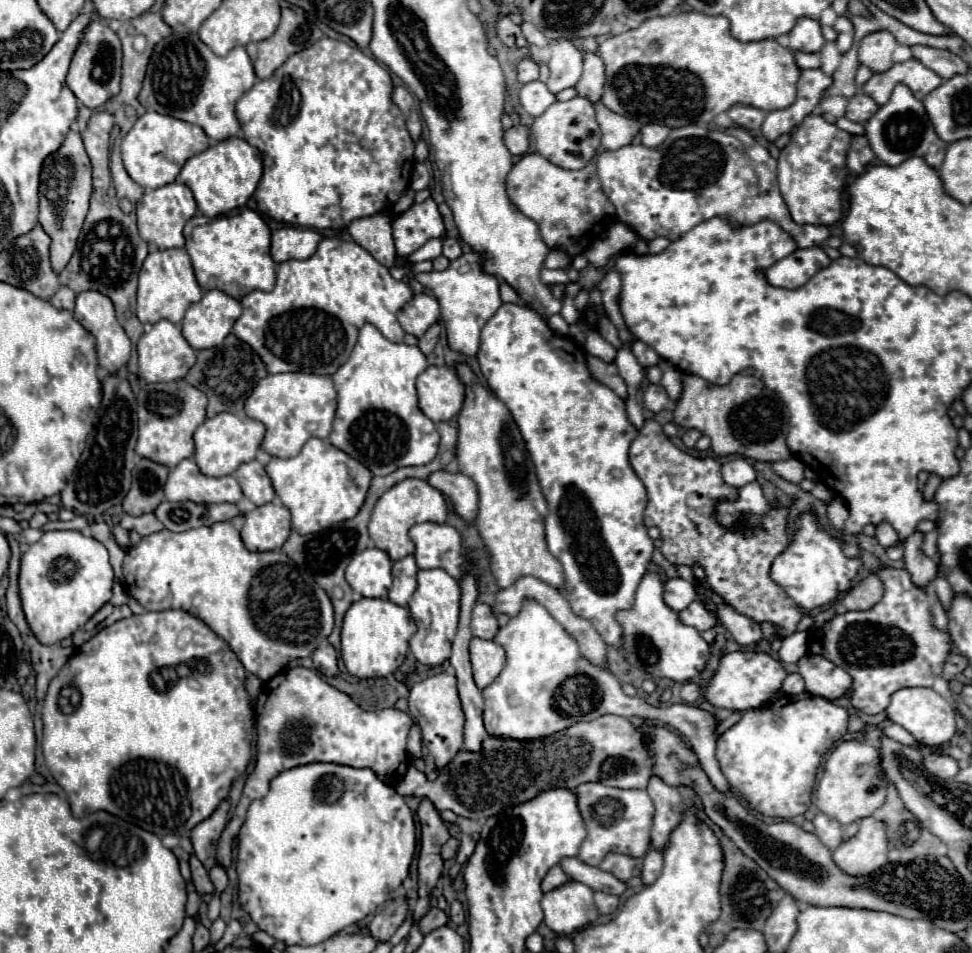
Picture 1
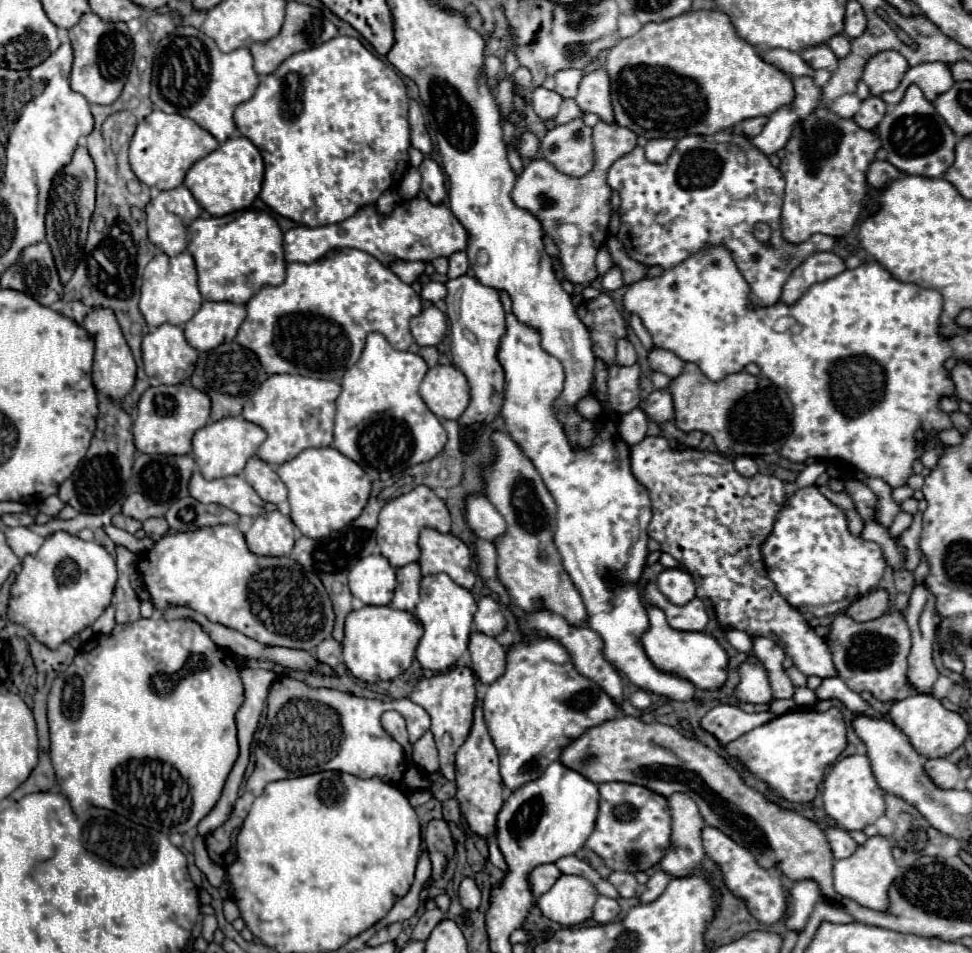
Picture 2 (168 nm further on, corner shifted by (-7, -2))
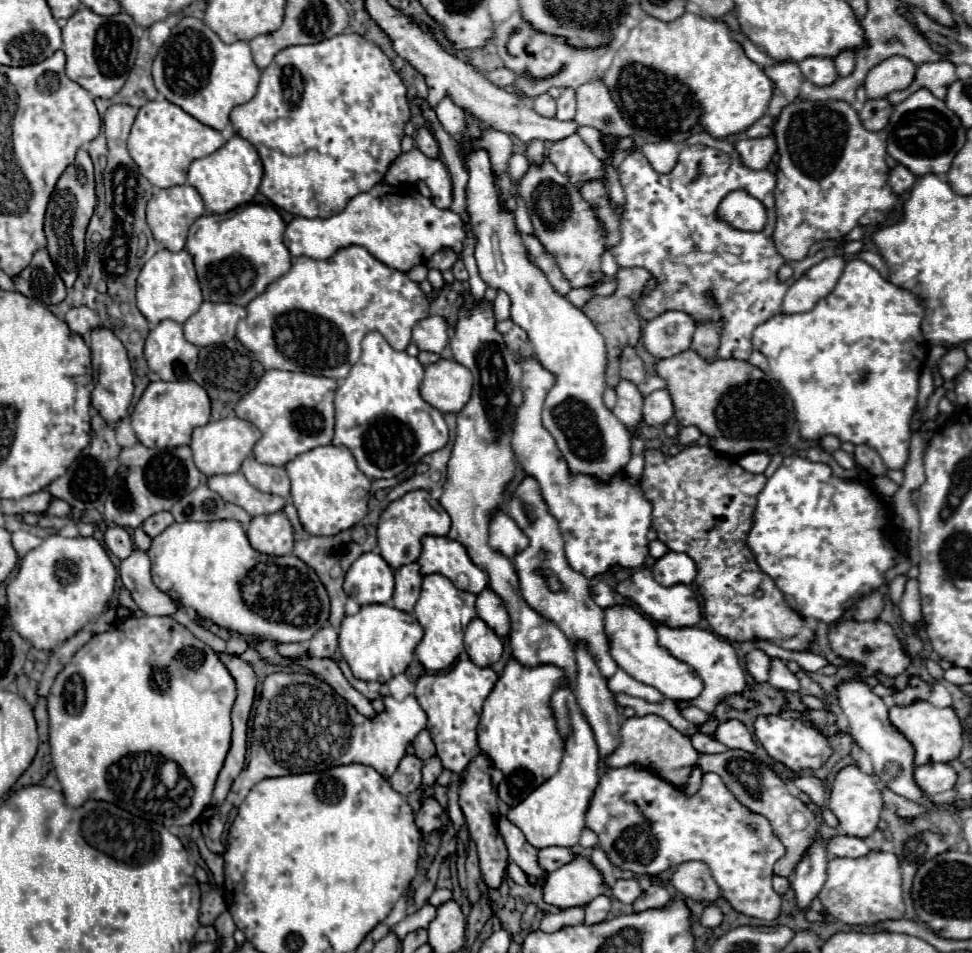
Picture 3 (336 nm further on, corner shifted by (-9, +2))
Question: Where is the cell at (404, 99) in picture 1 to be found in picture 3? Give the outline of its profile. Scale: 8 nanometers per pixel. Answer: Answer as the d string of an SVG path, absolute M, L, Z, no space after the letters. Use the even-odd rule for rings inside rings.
M420 128L420 130L418 130L418 134L416 134L416 144L418 144L418 148L420 148L426 156L438 158L438 142L436 142L436 138L432 136L432 132L430 132L428 128Z

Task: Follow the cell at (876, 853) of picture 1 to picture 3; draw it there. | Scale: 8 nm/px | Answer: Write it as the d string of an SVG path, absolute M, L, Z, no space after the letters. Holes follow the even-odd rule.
M870 850L860 858L832 858L828 862L828 880L818 894L826 912L852 926L872 926L874 922L904 916L900 864L892 852Z

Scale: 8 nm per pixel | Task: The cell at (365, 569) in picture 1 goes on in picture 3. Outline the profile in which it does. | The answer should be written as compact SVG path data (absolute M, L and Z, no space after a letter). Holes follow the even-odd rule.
M366 552L346 572L344 592L360 606L388 604L394 594L394 570L380 554Z

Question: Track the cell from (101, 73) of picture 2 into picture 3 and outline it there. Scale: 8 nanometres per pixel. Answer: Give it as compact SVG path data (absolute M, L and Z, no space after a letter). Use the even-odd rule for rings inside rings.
M80 8L62 26L62 50L66 52L66 76L86 88L92 96L112 98L126 82L130 68L136 60L138 28L136 22L126 14L98 16L90 8Z

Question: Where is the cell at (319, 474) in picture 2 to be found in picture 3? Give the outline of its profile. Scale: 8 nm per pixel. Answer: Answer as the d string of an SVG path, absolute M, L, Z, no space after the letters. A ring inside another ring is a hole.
M328 444L308 450L290 460L286 464L286 472L292 482L292 502L308 534L334 536L342 530L352 528L366 516L370 478L356 466L356 460L348 448Z

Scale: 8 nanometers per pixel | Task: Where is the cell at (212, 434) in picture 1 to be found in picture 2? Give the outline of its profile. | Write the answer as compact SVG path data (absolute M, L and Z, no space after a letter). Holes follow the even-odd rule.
M232 416L218 422L210 422L204 428L200 428L192 438L192 454L206 480L242 474L244 464L248 462L248 458L256 454L258 446L264 442L264 436L266 432L260 426L246 422L242 416Z

